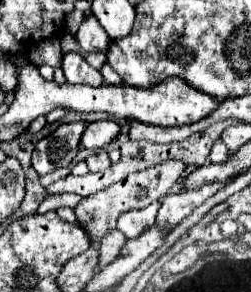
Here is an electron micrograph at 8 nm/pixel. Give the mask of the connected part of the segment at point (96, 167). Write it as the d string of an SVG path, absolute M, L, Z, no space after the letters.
M101 150L101 152L95 152L95 154L91 154L91 156L87 156L87 166L89 166L89 172L99 172L99 170L105 170L111 162L109 162L109 156L107 156L107 152L105 150Z

